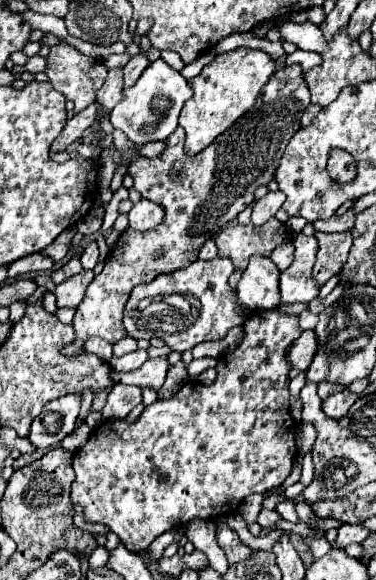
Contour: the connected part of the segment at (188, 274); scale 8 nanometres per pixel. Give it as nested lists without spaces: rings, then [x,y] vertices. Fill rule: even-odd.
[[[213,258],[213,260],[195,260],[187,268],[161,274],[153,282],[135,286],[135,290],[129,296],[129,302],[125,304],[125,314],[123,314],[123,324],[125,330],[129,332],[131,338],[145,338],[149,340],[151,336],[159,336],[171,350],[175,352],[185,352],[193,348],[199,342],[205,340],[221,340],[227,336],[229,328],[241,326],[243,320],[239,316],[239,304],[237,296],[229,288],[227,280],[235,272],[233,264],[229,258]],[[173,294],[185,296],[195,308],[195,314],[191,318],[191,338],[187,336],[187,310],[177,308],[173,316]],[[193,300],[199,300],[199,306],[193,304]]]

